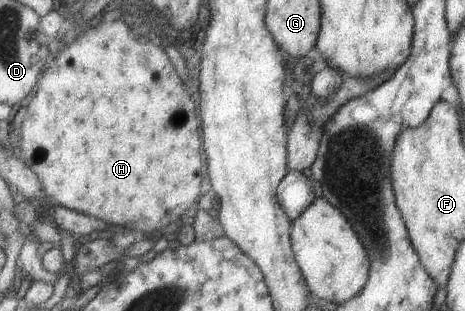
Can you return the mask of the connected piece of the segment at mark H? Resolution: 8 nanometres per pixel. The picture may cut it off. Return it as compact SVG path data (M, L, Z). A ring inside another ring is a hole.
M117 19L112 22L101 21L93 28L79 31L75 40L64 43L61 53L55 59L50 60L50 66L42 74L22 122L19 154L31 171L39 176L45 188L45 194L52 198L55 204L96 218L106 225L121 226L136 233L143 231L147 236L151 236L152 233L157 234L163 226L181 218L181 215L191 206L196 206L200 198L201 180L203 180L201 136L197 132L199 123L195 115L195 106L187 93L187 86L179 79L175 68L165 54L159 45L151 43L143 35L138 35L133 27Z

